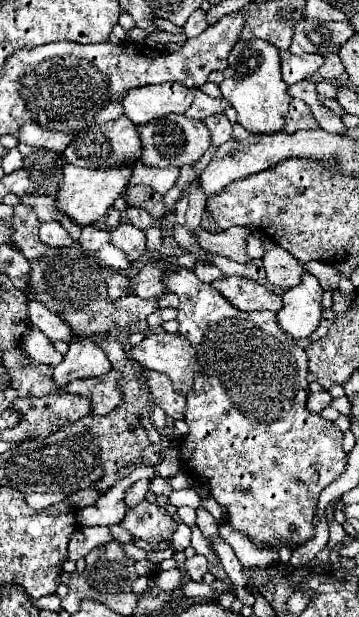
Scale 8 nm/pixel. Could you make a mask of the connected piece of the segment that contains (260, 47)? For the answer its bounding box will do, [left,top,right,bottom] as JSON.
[223,38,291,134]

